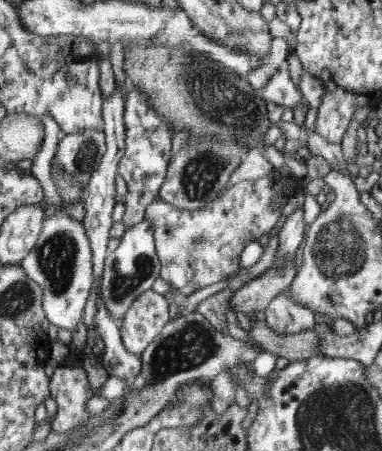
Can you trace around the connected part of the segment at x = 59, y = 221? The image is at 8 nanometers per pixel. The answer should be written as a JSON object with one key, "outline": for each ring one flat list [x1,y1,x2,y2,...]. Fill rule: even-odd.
{"outline":[[57,209,45,219,33,249,19,265,33,281,44,289,45,317,61,329,77,331,82,320,87,298,93,286,93,263,90,241,83,222,75,221,65,209]]}

